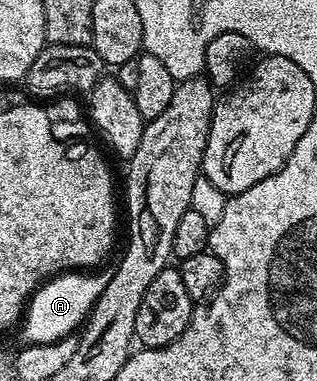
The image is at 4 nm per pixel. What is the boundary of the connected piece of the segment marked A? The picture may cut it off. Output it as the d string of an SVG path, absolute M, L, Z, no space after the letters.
M106 265L94 272L67 270L55 277L47 278L27 304L20 325L23 337L21 340L29 345L52 343L77 332L90 316L95 303L114 277L115 271L115 266Z

